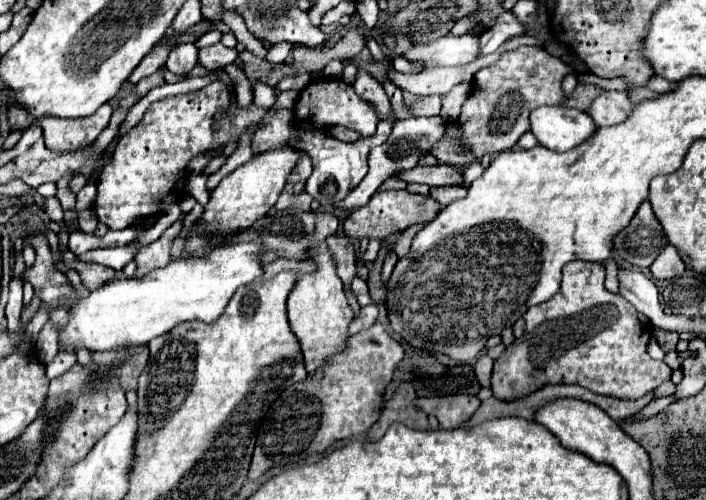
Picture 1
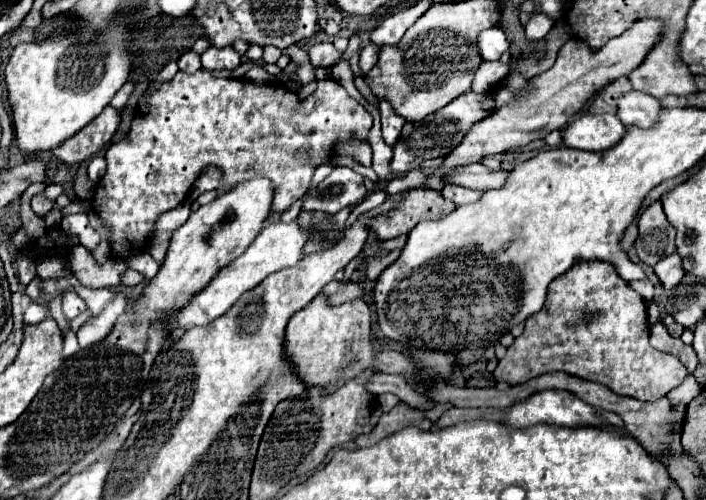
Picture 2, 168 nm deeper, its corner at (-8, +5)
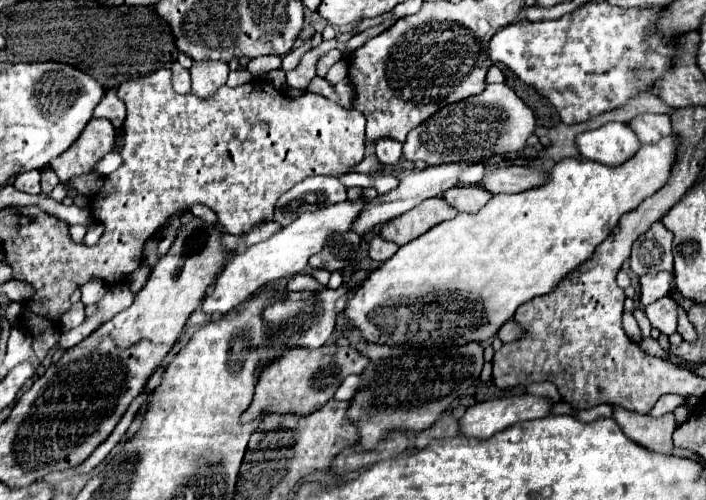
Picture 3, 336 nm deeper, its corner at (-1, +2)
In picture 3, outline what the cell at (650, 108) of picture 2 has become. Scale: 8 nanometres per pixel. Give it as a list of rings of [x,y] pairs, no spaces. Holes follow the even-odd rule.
[[[644,112],[644,114],[638,114],[636,118],[632,118],[628,122],[628,126],[634,130],[638,140],[644,144],[656,144],[660,138],[664,138],[672,132],[668,114]]]

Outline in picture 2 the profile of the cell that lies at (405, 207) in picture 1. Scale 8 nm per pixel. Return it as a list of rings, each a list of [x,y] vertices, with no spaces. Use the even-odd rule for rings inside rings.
[[[411,189],[409,193],[405,193],[405,201],[401,201],[401,205],[397,209],[393,209],[393,213],[385,213],[381,217],[375,217],[371,221],[371,231],[377,233],[379,239],[393,239],[401,233],[409,233],[419,221],[431,221],[431,219],[439,219],[449,215],[451,211],[455,211],[455,203],[447,201],[441,197],[439,191],[431,191],[431,189]]]

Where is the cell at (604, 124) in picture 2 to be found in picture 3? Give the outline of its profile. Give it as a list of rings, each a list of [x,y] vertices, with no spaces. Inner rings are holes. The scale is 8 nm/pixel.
[[[608,122],[596,130],[576,136],[576,146],[582,158],[618,166],[640,148],[636,134],[622,122]]]

